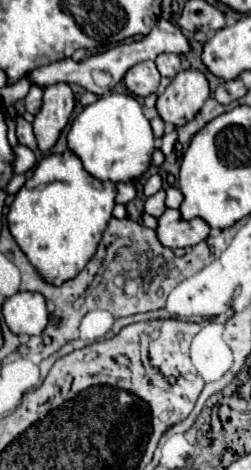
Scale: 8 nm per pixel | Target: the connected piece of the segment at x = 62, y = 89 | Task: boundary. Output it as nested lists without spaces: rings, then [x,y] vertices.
[[[68,84],[44,86],[44,106],[34,116],[34,134],[42,152],[48,152],[56,144],[75,104],[75,95]]]

